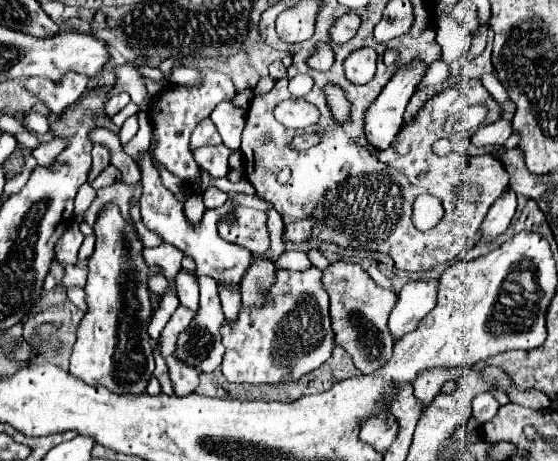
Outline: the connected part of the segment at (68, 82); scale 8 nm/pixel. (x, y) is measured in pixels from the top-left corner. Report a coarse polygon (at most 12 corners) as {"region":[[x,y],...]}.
{"region":[[66,73],[60,83],[42,77],[26,79],[24,87],[54,117],[74,103],[76,83],[88,77]]}

